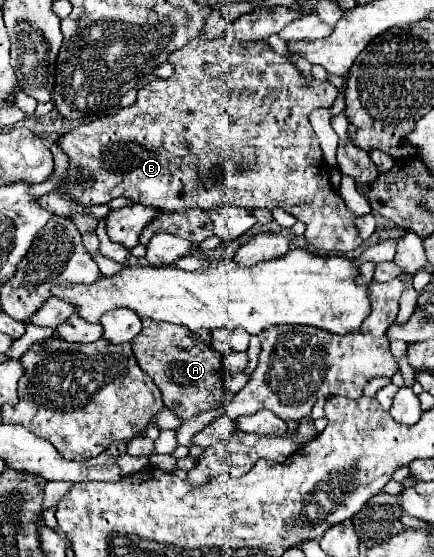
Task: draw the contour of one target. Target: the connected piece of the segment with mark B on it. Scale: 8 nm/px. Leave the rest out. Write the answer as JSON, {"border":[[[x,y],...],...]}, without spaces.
{"border":[[[195,36],[189,40],[189,44],[185,44],[183,48],[175,50],[169,58],[169,62],[175,66],[175,74],[167,80],[157,78],[155,82],[143,86],[137,92],[137,102],[129,108],[121,108],[117,114],[113,116],[105,116],[99,118],[91,124],[83,124],[73,128],[71,132],[63,134],[59,144],[63,148],[63,152],[69,156],[69,164],[71,168],[67,170],[67,178],[63,182],[69,182],[67,186],[67,194],[73,200],[79,200],[83,204],[107,204],[113,198],[125,196],[135,204],[143,204],[155,210],[167,210],[167,212],[185,212],[189,208],[199,208],[199,210],[213,210],[217,206],[237,206],[237,208],[245,208],[245,210],[257,210],[257,208],[265,208],[265,210],[273,210],[273,208],[281,208],[285,212],[289,212],[291,216],[295,216],[297,220],[301,220],[307,230],[305,230],[305,238],[309,244],[313,244],[317,250],[325,250],[325,252],[351,252],[355,248],[359,248],[363,244],[363,238],[359,236],[359,230],[355,226],[355,220],[359,218],[355,212],[351,212],[345,202],[339,198],[337,190],[331,186],[329,180],[329,166],[323,158],[321,146],[317,142],[317,136],[313,136],[313,128],[309,124],[309,114],[315,108],[329,108],[333,104],[333,100],[339,94],[339,88],[335,88],[331,82],[321,82],[317,78],[311,76],[311,84],[307,84],[307,78],[303,76],[303,72],[291,64],[287,58],[281,58],[267,42],[233,42],[227,50],[223,50],[223,40],[205,40],[201,36]]]}

